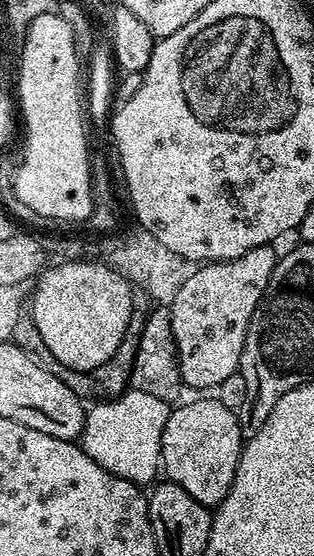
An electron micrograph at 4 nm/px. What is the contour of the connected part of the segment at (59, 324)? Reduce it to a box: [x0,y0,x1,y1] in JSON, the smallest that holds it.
[30,259,131,371]

